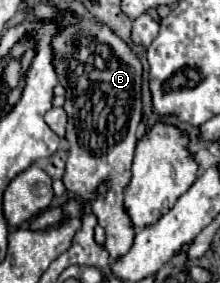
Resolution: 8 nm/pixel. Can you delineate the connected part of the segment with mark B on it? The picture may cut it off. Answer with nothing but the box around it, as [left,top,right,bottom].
[54,16,142,260]

